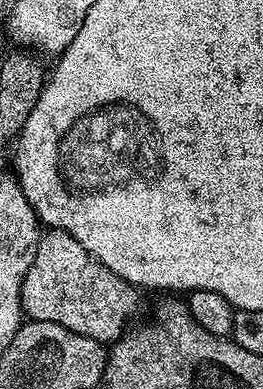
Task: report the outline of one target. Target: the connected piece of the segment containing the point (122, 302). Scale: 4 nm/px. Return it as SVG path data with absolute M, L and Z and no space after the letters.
M48 229L45 236L40 237L39 253L23 281L23 313L30 321L61 324L69 328L69 332L77 332L81 336L110 344L118 342L130 327L127 325L130 324L131 317L139 310L139 294L136 287L122 282L116 274L109 272L109 268L105 268L105 264L96 262L87 249L73 240L73 236L64 230Z

